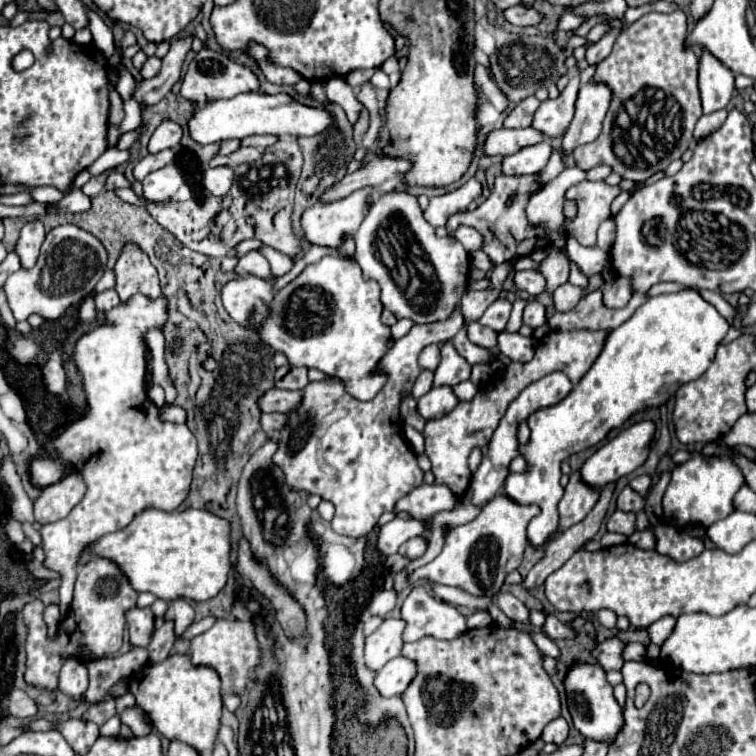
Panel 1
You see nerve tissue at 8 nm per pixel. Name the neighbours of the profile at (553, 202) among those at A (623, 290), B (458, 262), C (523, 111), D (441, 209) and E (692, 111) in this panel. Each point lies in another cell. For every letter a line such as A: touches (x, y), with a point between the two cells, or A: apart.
A: apart
B: apart
C: apart
D: apart
E: touches (579, 167)

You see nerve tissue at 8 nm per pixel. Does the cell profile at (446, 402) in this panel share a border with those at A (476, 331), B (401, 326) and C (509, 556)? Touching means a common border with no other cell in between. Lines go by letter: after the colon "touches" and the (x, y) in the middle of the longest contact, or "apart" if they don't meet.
A: apart
B: apart
C: apart

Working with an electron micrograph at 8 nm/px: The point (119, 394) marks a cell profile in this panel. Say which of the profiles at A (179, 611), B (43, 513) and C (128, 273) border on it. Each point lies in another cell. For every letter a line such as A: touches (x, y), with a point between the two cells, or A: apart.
A: apart
B: touches (76, 503)
C: touches (143, 294)

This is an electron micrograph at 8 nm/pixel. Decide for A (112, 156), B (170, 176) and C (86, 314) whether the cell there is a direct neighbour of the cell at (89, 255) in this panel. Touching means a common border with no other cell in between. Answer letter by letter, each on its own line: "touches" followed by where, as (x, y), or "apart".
A: apart
B: apart
C: touches (84, 298)

